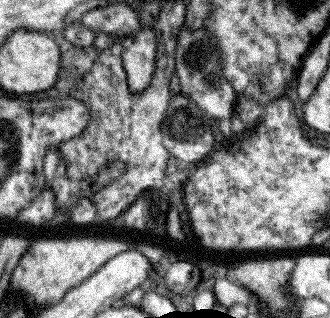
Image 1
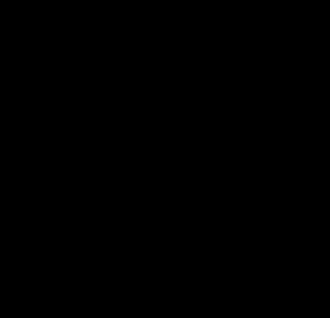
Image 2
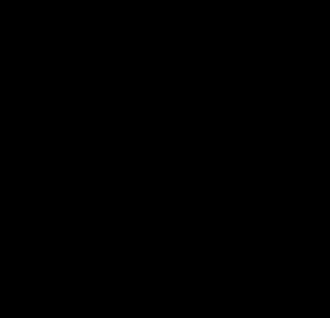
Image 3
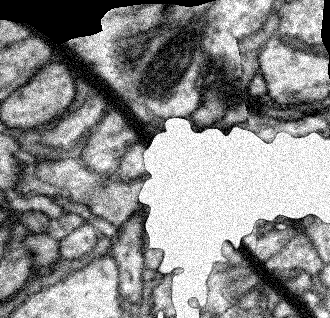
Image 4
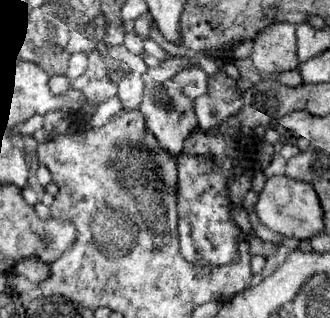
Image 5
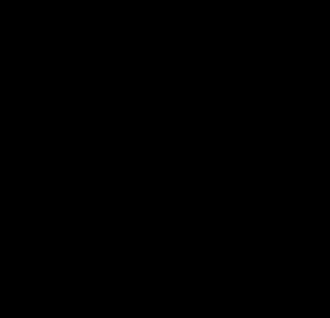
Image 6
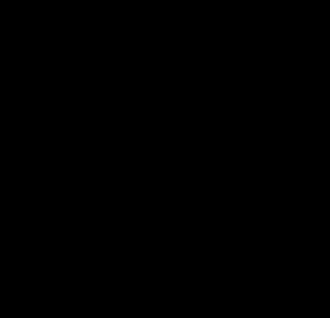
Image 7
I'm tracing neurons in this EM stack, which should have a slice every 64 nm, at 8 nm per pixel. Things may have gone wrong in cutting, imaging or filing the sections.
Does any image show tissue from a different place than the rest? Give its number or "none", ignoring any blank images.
5

